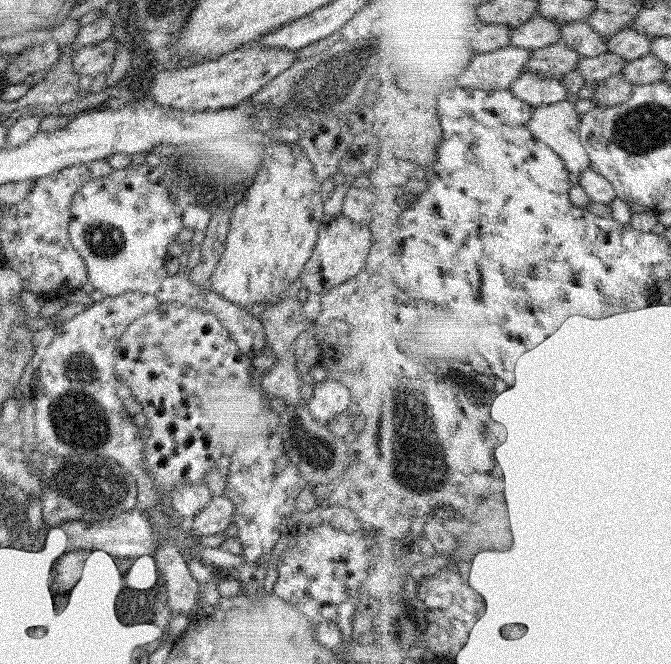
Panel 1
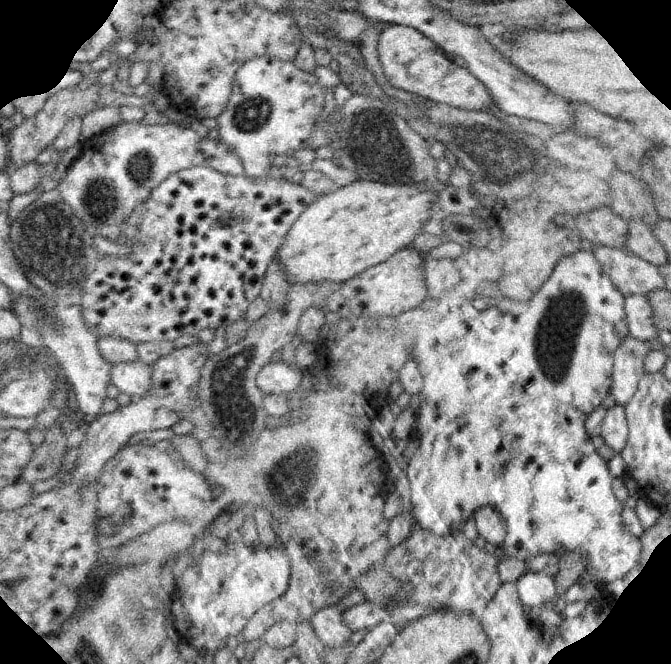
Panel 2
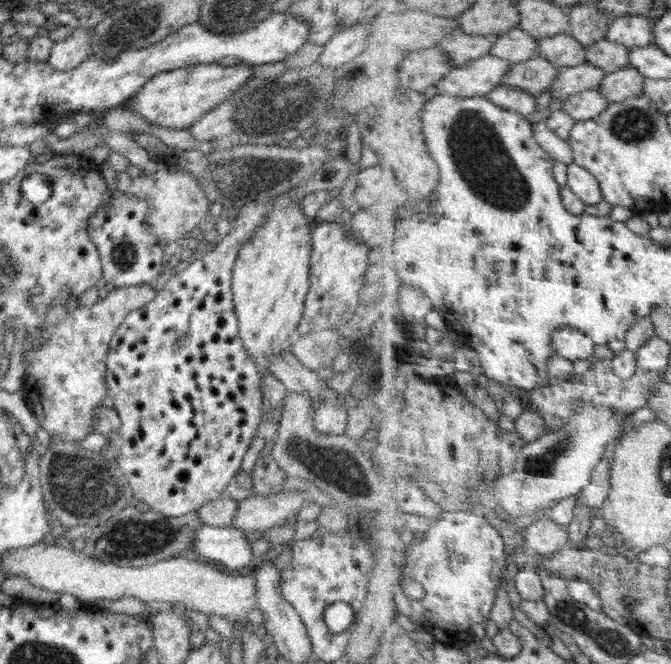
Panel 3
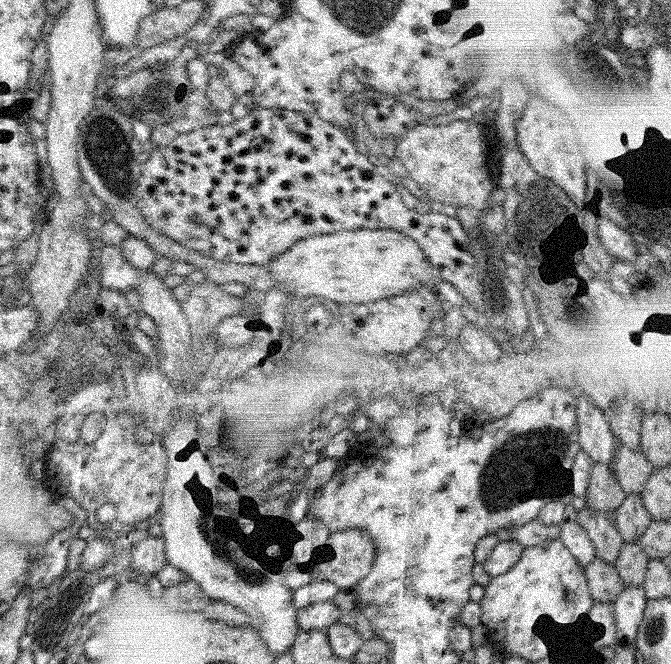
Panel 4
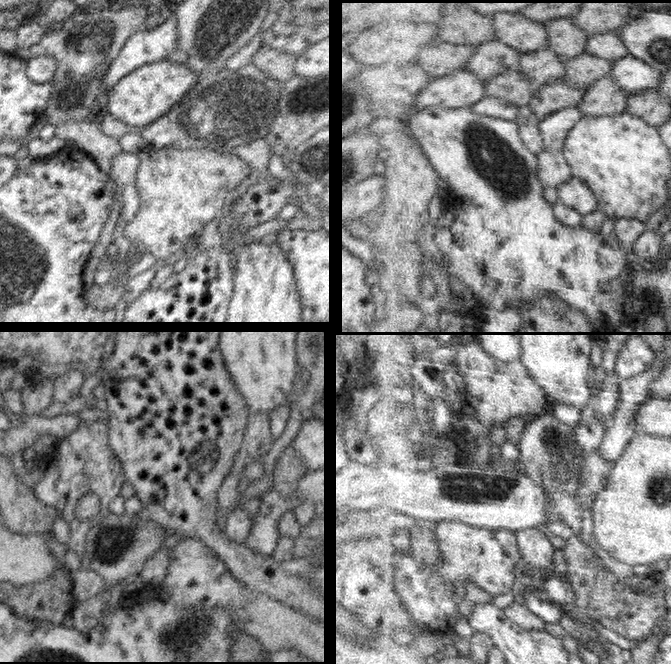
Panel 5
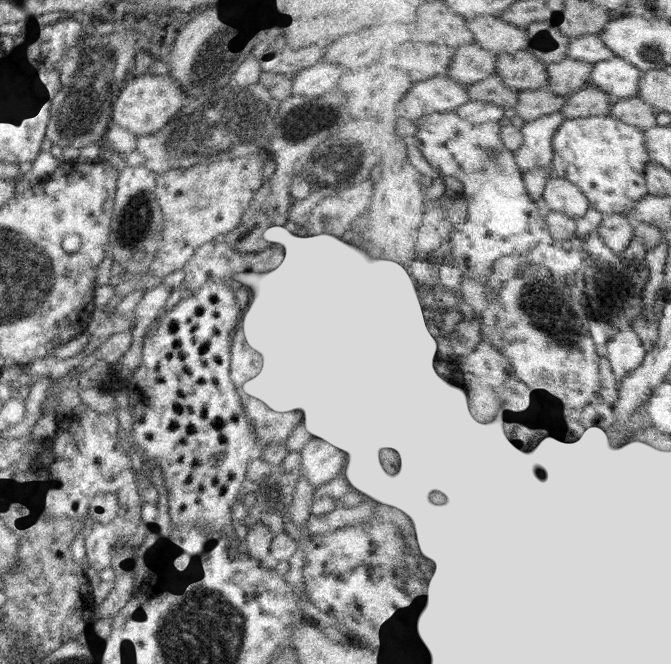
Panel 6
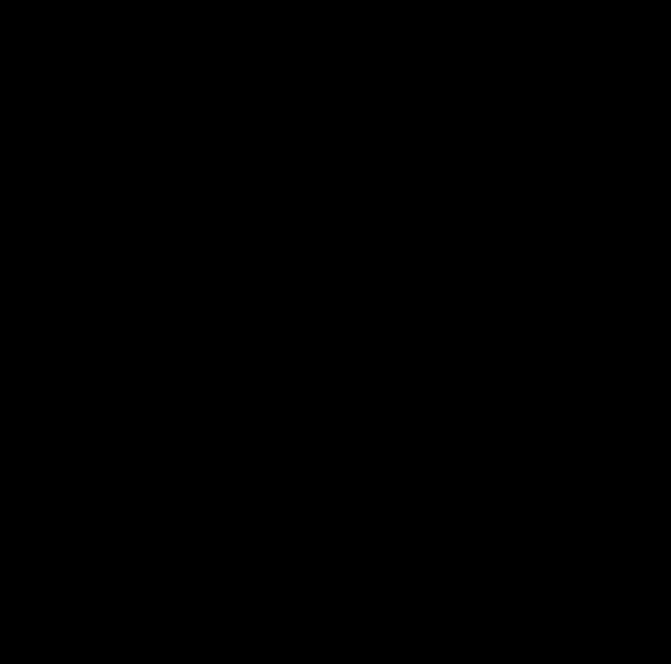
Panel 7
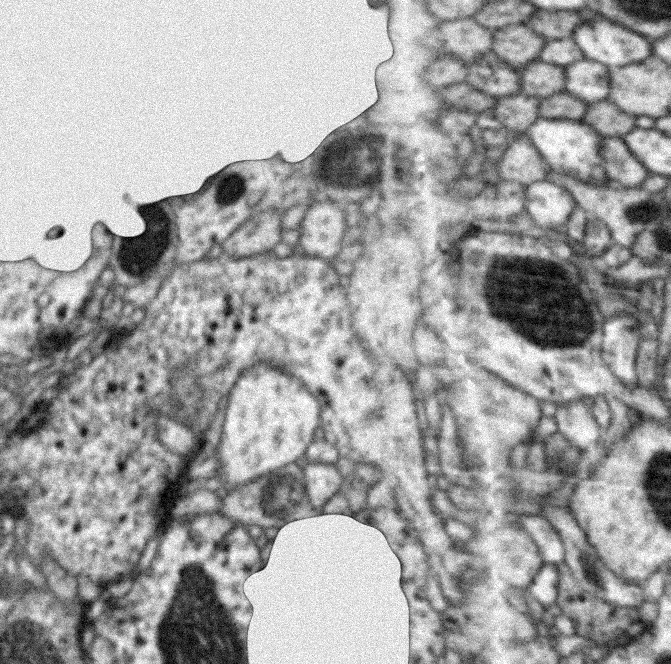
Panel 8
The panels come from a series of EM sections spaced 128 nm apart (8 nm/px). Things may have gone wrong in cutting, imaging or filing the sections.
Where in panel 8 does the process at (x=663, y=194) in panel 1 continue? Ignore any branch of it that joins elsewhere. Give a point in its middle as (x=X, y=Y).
(x=574, y=148)

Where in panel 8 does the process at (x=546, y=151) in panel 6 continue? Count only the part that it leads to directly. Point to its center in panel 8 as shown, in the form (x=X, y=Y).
(x=523, y=163)

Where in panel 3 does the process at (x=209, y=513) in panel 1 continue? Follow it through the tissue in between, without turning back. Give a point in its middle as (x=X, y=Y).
(x=260, y=513)

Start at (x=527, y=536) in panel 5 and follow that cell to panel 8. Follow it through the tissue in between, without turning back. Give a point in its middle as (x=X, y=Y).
(x=521, y=560)

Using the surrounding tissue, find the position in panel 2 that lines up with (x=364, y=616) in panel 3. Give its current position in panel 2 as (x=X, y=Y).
(x=142, y=542)

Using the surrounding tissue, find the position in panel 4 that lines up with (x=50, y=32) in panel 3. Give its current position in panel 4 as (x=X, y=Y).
(x=606, y=18)

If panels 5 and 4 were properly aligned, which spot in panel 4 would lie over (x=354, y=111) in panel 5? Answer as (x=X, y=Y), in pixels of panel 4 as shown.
(x=559, y=322)

